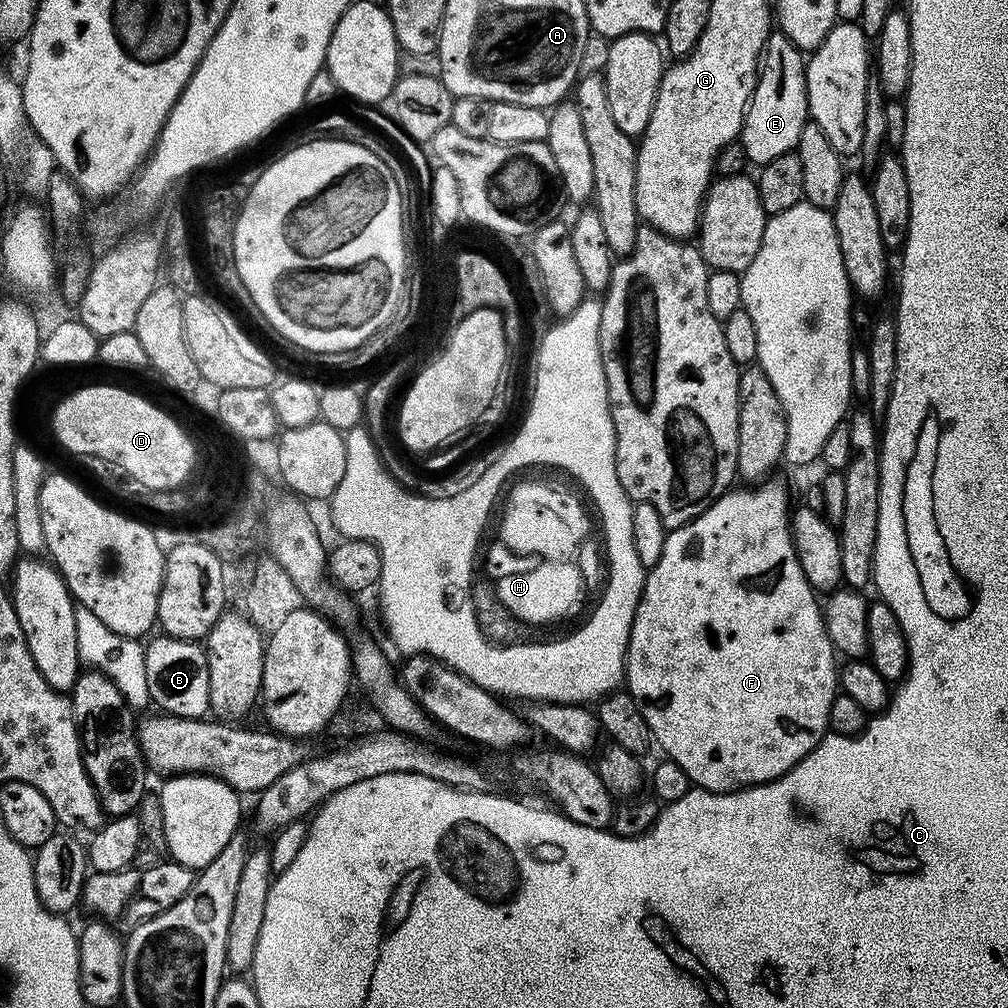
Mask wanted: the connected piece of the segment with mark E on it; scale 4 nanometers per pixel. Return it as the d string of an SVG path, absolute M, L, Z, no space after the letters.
M773 31L764 43L756 89L748 100L744 125L738 137L738 144L744 147L745 154L756 166L768 164L774 158L793 151L802 138L802 130L810 123L805 67L805 53L794 46L794 42L790 42L783 32Z

